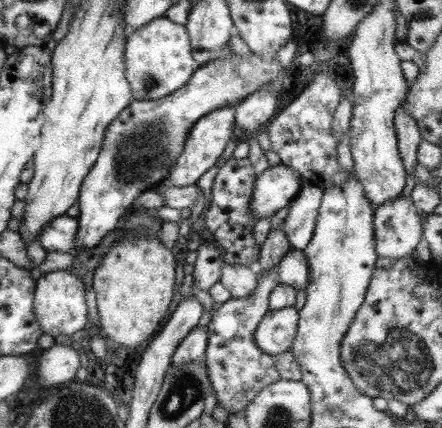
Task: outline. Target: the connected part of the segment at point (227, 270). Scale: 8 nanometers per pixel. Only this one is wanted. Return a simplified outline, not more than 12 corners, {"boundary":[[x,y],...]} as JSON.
{"boundary":[[221,265],[219,282],[237,299],[253,293],[256,269]]}

